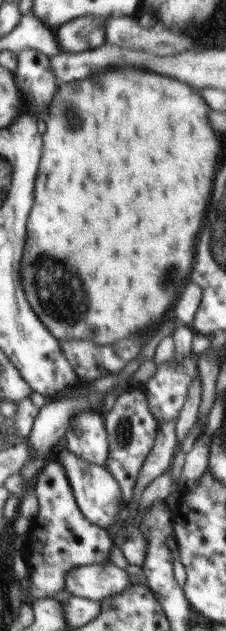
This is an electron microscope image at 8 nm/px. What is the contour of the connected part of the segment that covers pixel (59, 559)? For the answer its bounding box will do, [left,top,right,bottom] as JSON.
[20,460,115,605]

